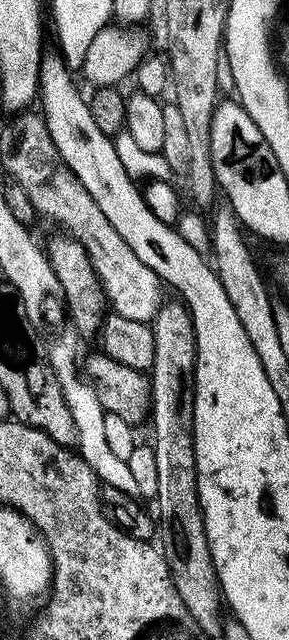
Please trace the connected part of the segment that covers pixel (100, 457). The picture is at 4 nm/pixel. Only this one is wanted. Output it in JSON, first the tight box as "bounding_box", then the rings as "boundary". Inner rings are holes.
{"bounding_box":[49,338,136,496],"boundary":[[[57,338],[53,342],[53,346],[57,351],[52,351],[49,354],[49,362],[53,366],[55,376],[63,388],[67,408],[71,408],[71,420],[75,420],[76,449],[79,451],[81,459],[97,473],[98,479],[104,485],[119,488],[119,492],[123,492],[126,496],[136,495],[135,481],[134,477],[131,476],[128,462],[119,460],[106,443],[105,409],[99,404],[99,398],[95,396],[93,387],[88,385],[86,379],[79,373],[79,362],[77,366],[77,358],[72,354],[72,344],[65,338]],[[77,370],[79,375],[77,375]]]}

